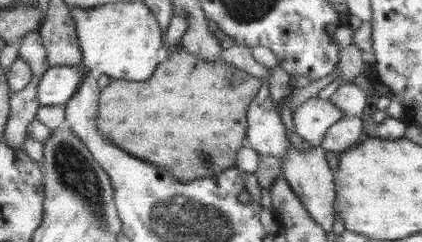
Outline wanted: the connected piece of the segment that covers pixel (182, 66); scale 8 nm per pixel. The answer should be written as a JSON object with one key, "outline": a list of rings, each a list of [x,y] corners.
{"outline":[[[177,50],[165,63],[160,62],[153,74],[153,77],[142,82],[133,82],[129,80],[115,80],[101,91],[101,101],[99,101],[99,130],[111,140],[115,145],[123,147],[125,152],[129,152],[145,162],[149,162],[165,172],[169,172],[181,181],[195,181],[197,178],[209,178],[219,176],[226,170],[235,168],[237,153],[239,149],[245,146],[247,139],[247,129],[249,129],[249,109],[255,101],[255,97],[262,90],[263,80],[253,77],[249,73],[227,63],[223,57],[215,61],[207,61],[201,57],[192,54],[190,51]]]}

